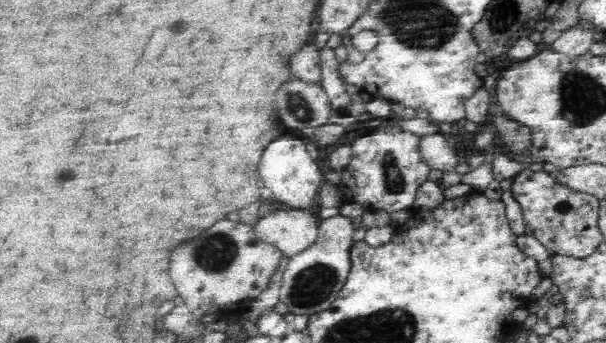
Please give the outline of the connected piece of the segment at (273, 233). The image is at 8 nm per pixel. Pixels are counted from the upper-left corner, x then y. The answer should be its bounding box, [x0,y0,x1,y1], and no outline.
[252,208,319,257]

